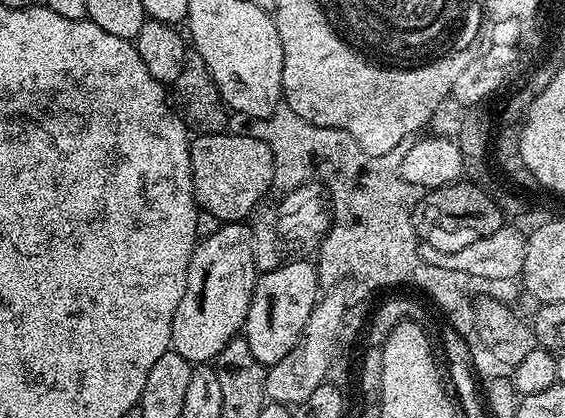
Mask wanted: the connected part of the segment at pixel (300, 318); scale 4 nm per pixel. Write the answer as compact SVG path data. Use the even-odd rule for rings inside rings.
M293 258L274 270L257 275L250 310L244 319L242 339L248 343L250 354L254 354L260 364L271 366L281 362L290 350L294 350L321 288L322 280L317 275L316 265L308 258Z

